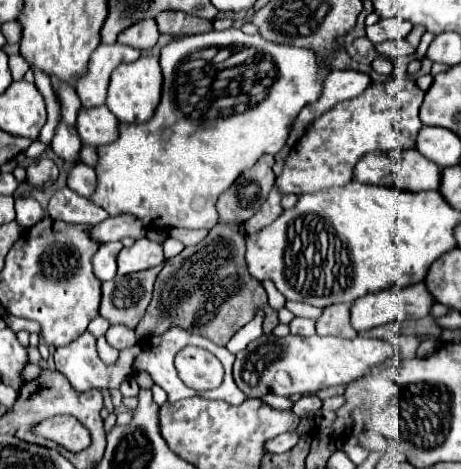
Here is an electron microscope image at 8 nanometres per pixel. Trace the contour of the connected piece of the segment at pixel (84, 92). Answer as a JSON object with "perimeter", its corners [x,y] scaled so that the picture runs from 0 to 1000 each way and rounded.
{"perimeter":[[[215,94],[202,111],[202,124],[193,128],[193,158],[176,166],[176,175],[163,183],[167,205],[184,230],[197,226],[223,226],[232,213],[232,192],[241,175],[241,154],[258,136],[293,132],[306,119],[302,107],[262,98],[262,94]]]}

